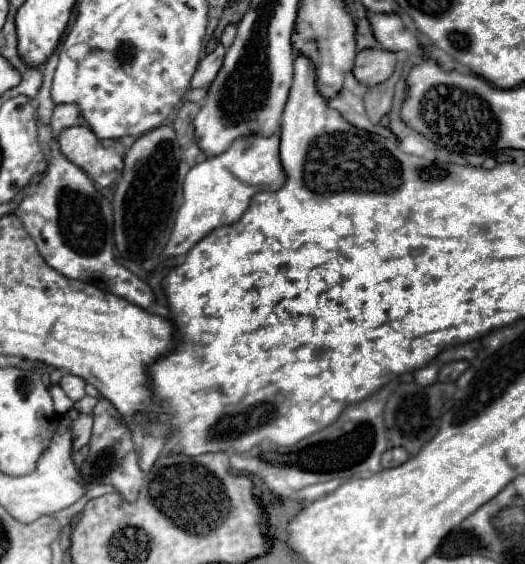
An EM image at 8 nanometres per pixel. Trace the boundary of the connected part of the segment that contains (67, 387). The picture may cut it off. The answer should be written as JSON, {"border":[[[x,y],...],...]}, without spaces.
{"border":[[[64,375],[60,381],[60,387],[64,389],[64,393],[72,399],[72,401],[80,401],[86,393],[84,393],[84,379],[76,377],[76,375]]]}

